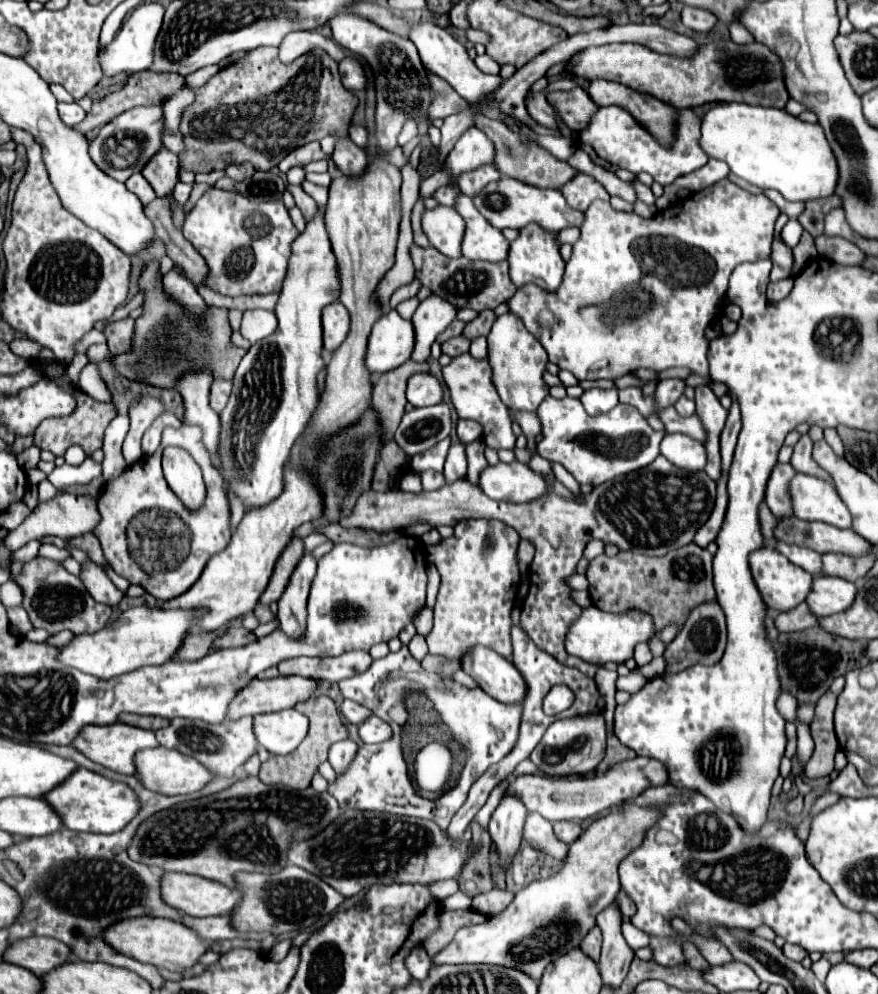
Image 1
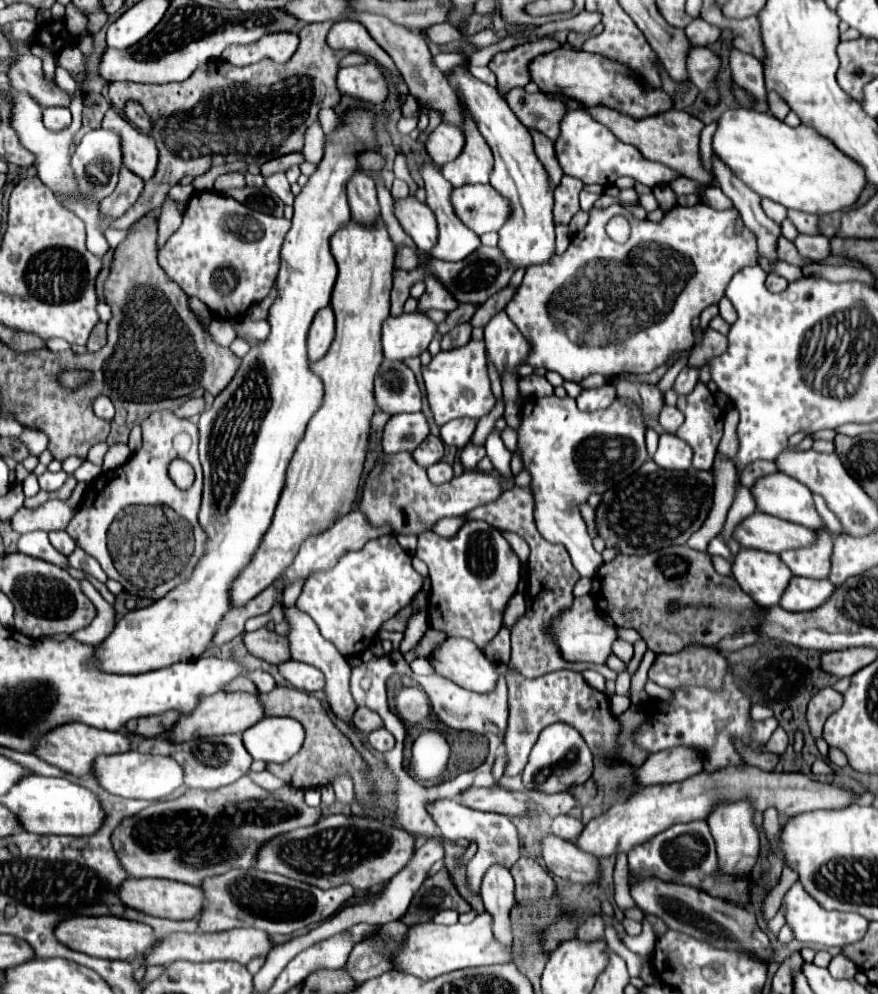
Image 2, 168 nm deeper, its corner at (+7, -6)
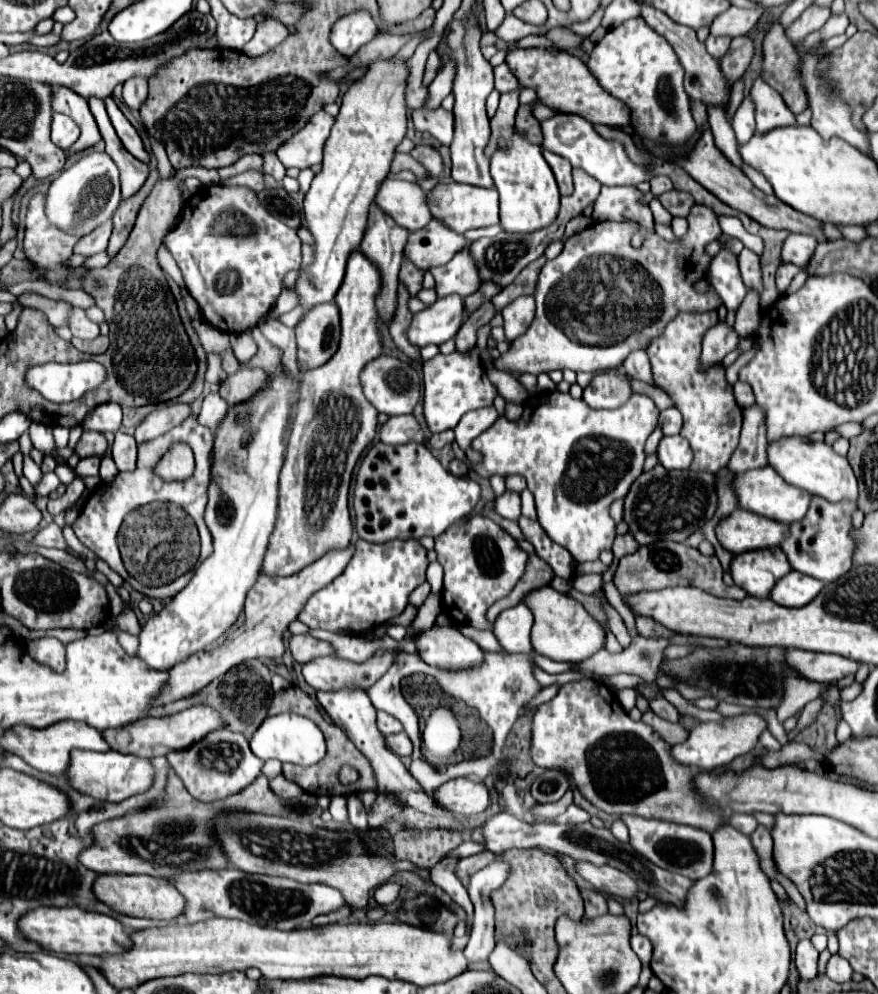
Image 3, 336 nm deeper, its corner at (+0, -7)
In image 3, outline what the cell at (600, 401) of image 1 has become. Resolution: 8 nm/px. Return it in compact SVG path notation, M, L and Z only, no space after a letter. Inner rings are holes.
M614 373L598 375L590 381L590 385L584 389L584 401L592 409L616 409L622 403L628 401L632 389L628 379L618 377Z

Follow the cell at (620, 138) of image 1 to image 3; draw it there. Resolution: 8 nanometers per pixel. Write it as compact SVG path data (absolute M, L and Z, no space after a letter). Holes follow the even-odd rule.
M558 113L552 119L542 121L544 129L544 143L542 149L548 149L572 163L572 167L578 167L598 179L602 185L636 185L642 181L652 181L654 173L646 171L638 163L634 163L624 145L614 139L604 139L588 119L572 113Z

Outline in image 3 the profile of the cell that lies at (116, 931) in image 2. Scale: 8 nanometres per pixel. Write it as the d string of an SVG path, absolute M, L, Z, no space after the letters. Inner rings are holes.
M80 907L34 909L28 915L24 915L24 919L20 919L20 929L28 939L38 941L42 947L56 953L104 955L104 953L122 953L132 949L132 937L130 937L132 933L118 919L102 913L84 911Z

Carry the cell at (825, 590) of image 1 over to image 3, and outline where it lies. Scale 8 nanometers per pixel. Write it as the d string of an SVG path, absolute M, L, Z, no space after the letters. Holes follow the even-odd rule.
M790 571L784 579L780 579L780 583L776 583L770 599L782 607L804 607L822 591L822 587L822 581L816 581L798 571Z

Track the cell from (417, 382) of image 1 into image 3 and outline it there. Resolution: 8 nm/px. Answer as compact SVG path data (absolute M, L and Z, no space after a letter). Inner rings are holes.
M382 355L380 359L374 359L368 363L368 367L362 371L362 385L368 401L386 415L404 415L412 413L418 399L420 399L420 377L416 369L410 363L404 363L396 357L386 357Z

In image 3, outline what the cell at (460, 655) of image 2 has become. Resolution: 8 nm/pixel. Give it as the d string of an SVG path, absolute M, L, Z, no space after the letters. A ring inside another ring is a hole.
M430 627L416 639L420 659L436 669L462 671L484 663L484 651L456 627Z

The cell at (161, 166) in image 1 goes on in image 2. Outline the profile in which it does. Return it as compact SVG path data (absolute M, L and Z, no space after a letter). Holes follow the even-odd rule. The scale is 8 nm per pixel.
M109 108L105 112L105 118L103 118L101 126L105 130L113 130L121 138L123 166L127 166L131 172L135 172L143 180L149 180L155 174L155 168L157 168L157 148L155 148L155 142L147 134L137 132L113 108Z

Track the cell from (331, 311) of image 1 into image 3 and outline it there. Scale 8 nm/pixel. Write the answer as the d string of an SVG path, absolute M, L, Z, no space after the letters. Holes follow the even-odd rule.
M336 303L310 309L296 325L296 341L300 371L324 365L336 353L340 341L340 315Z

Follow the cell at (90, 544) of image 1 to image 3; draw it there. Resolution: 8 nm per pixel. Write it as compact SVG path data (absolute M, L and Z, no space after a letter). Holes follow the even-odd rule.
M50 523L48 527L44 527L42 531L38 531L38 535L34 537L34 543L36 545L42 545L42 547L56 547L56 549L64 549L68 551L68 543L62 535L62 527L58 527L56 523Z

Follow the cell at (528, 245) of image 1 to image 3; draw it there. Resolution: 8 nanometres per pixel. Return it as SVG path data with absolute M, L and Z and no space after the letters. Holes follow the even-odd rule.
M512 127L512 129L514 129L512 137L506 141L506 145L504 145L504 141L500 141L502 149L498 149L496 155L492 155L492 159L490 159L490 175L500 193L500 225L506 233L534 233L556 221L558 209L560 209L560 193L556 187L552 169L548 167L548 163L542 157L542 147L528 143L526 135L520 133L516 127Z

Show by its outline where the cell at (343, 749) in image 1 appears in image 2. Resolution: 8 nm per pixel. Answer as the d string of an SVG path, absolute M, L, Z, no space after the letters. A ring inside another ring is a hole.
M337 776L335 778L335 782L333 782L333 790L335 790L335 796L337 796L337 800L339 802L343 802L343 804L351 804L351 800L353 800L353 782L351 782L351 778L347 778L347 776Z

